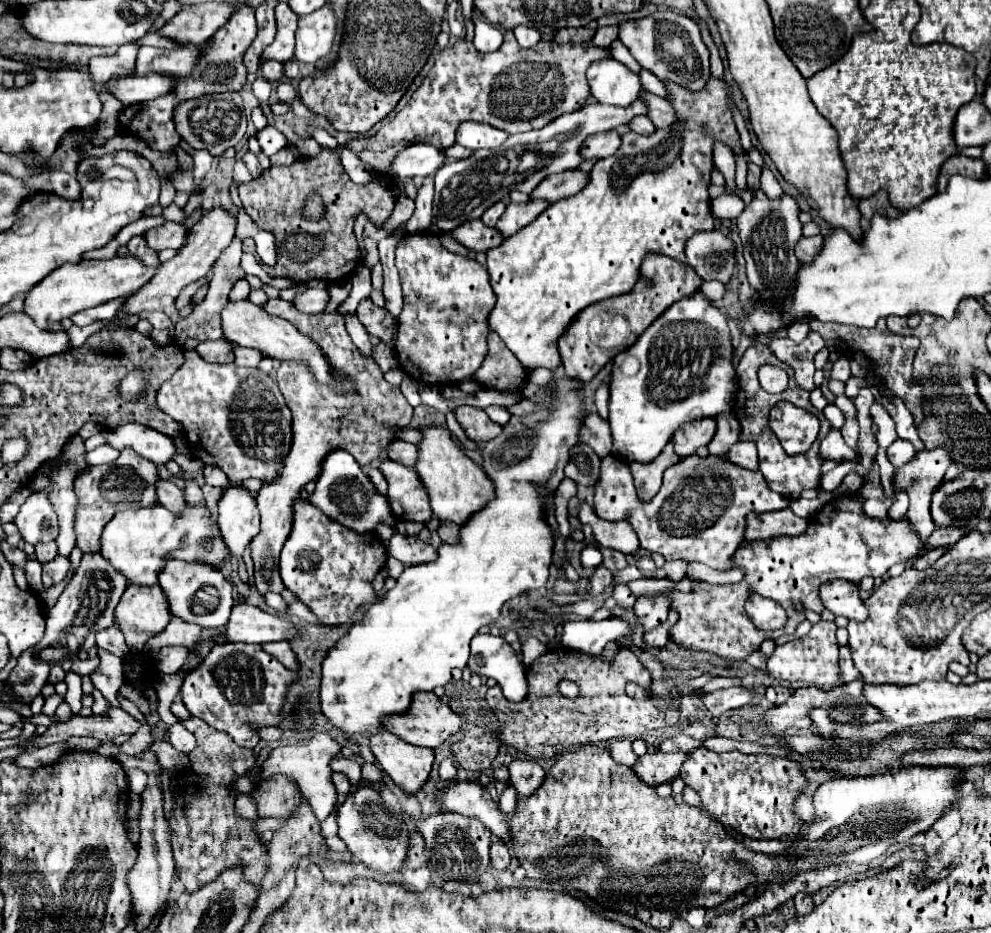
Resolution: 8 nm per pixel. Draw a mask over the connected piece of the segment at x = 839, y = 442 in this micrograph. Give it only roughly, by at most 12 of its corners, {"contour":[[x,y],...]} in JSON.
{"contour":[[840,430],[828,432],[820,450],[826,460],[844,462],[854,452],[844,444]]}

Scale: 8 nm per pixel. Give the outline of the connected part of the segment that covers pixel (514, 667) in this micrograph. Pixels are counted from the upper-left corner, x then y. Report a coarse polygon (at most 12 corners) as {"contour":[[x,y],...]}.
{"contour":[[478,634],[468,668],[508,702],[528,696],[526,668],[502,636]]}

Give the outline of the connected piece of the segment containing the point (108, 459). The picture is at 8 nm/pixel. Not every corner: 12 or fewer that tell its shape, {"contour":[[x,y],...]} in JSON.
{"contour":[[108,444],[86,453],[90,466],[112,464],[120,452]]}

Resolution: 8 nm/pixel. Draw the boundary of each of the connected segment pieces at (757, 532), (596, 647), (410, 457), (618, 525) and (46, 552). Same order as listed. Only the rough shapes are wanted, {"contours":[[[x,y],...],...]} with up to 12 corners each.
{"contours":[[[790,508],[750,514],[746,540],[798,536],[808,520]],[[620,618],[562,624],[562,644],[600,654],[608,642],[632,636]],[[390,442],[386,454],[404,466],[414,466],[416,446]],[[580,502],[580,522],[592,526],[600,546],[624,554],[640,550],[626,520],[602,520]],[[56,542],[38,544],[36,560],[40,564],[50,562],[56,556]]]}

